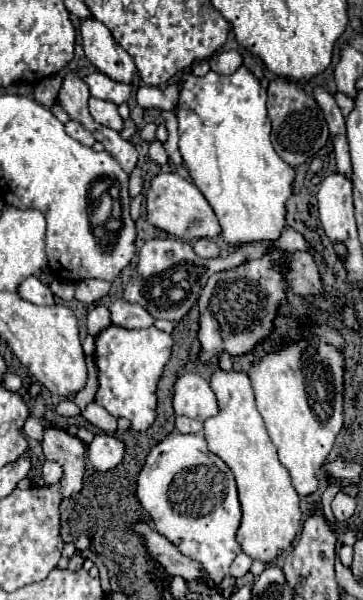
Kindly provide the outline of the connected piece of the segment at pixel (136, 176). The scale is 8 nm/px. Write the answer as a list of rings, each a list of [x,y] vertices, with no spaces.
[[[137,168],[137,170],[133,170],[133,172],[131,172],[129,196],[131,196],[131,198],[135,198],[135,196],[139,196],[139,194],[141,194],[141,190],[143,190],[143,172],[141,172],[141,168]]]

